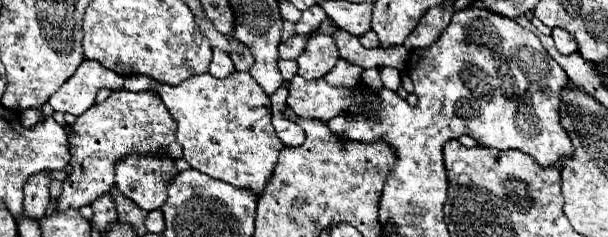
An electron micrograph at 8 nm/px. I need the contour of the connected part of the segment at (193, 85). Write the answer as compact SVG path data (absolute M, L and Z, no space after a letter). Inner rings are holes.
M233 72L223 80L203 74L179 86L153 82L149 76L127 76L125 88L131 92L155 88L161 94L163 104L177 122L175 138L183 146L183 158L191 168L235 188L251 190L257 198L263 194L283 144L271 124L271 100L251 80L249 72Z

